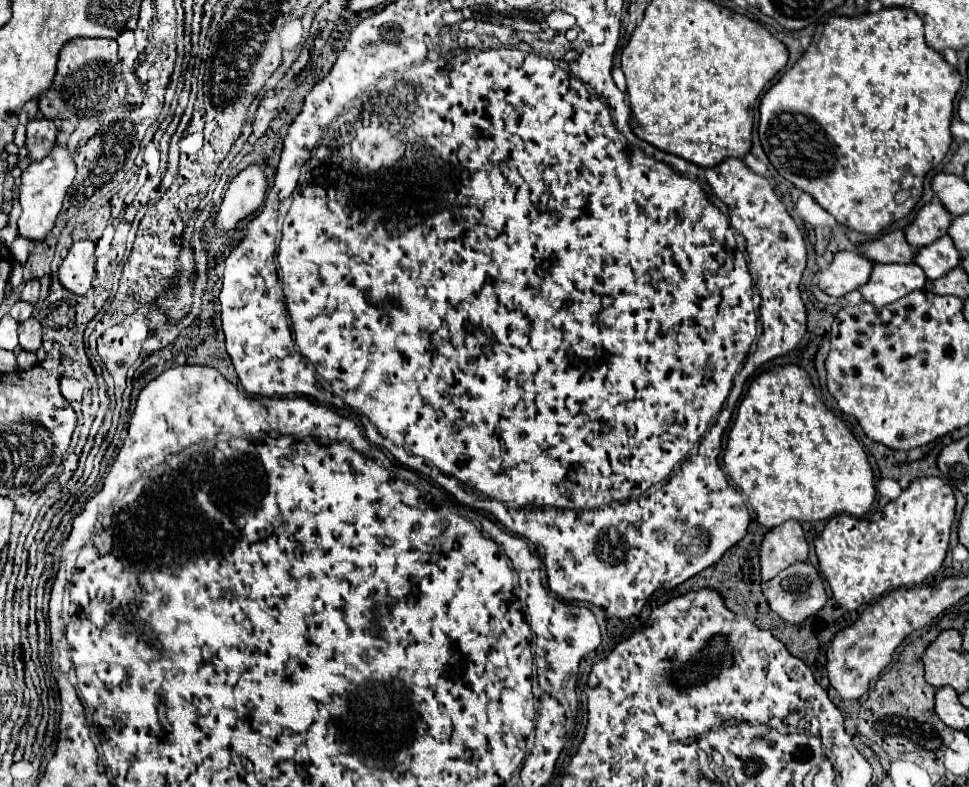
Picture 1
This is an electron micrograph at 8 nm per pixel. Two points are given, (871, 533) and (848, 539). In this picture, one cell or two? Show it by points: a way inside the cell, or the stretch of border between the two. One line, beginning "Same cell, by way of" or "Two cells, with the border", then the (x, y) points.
Same cell, by way of (864, 542)

